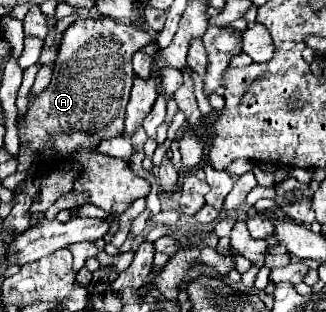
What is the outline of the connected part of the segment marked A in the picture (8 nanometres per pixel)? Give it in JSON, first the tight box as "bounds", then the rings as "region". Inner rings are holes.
{"bounds":[16,19,152,219],"region":[[[78,19],[74,25],[70,25],[60,41],[58,57],[54,63],[54,73],[50,85],[38,93],[38,95],[28,95],[28,111],[24,113],[22,119],[16,121],[18,127],[18,137],[20,143],[26,145],[28,149],[34,149],[40,155],[40,147],[46,147],[52,143],[54,155],[62,159],[70,159],[74,163],[82,165],[82,173],[76,179],[72,191],[74,193],[86,193],[88,203],[94,203],[96,207],[112,213],[116,219],[128,209],[128,205],[150,193],[150,185],[146,179],[136,177],[128,165],[126,159],[110,157],[98,151],[98,143],[102,139],[112,139],[120,137],[124,129],[124,109],[128,103],[134,71],[130,69],[130,57],[134,51],[146,47],[152,43],[152,37],[146,33],[140,33],[132,25],[122,25],[114,19]]]}

